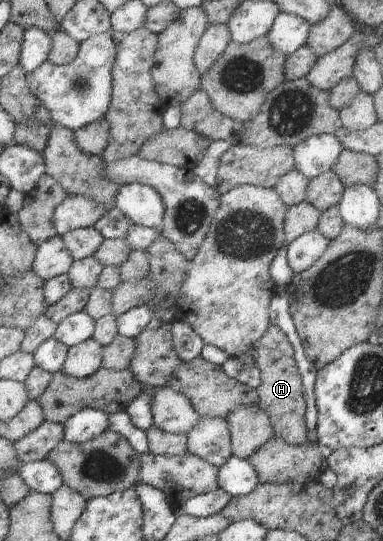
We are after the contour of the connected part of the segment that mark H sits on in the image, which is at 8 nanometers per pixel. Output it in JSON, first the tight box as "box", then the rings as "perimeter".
{"box":[256,325,307,445],"perimeter":[[[270,325],[266,333],[256,343],[256,367],[260,371],[261,383],[257,387],[259,408],[269,415],[274,430],[274,438],[284,443],[302,445],[307,442],[307,404],[303,392],[300,370],[294,359],[294,348],[284,332]]]}

